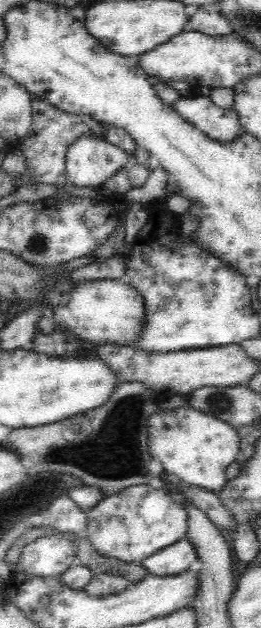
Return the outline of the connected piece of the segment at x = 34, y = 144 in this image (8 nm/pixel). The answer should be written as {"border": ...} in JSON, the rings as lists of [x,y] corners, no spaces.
{"border":[[[33,100],[32,125],[29,133],[20,139],[17,146],[23,152],[25,159],[27,177],[30,183],[41,183],[43,185],[53,185],[57,188],[64,188],[66,184],[66,155],[73,144],[83,136],[101,138],[106,140],[104,134],[104,124],[101,124],[89,116],[68,114],[59,109],[42,102]]]}

